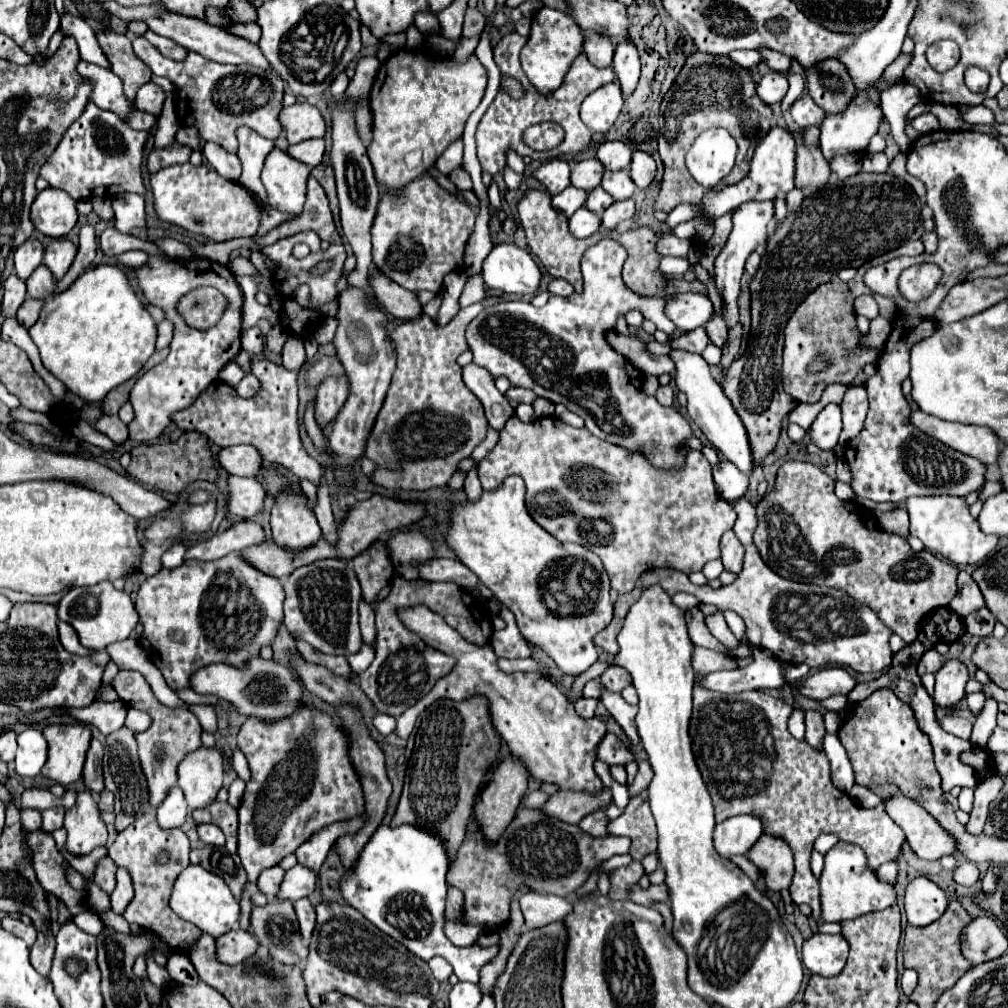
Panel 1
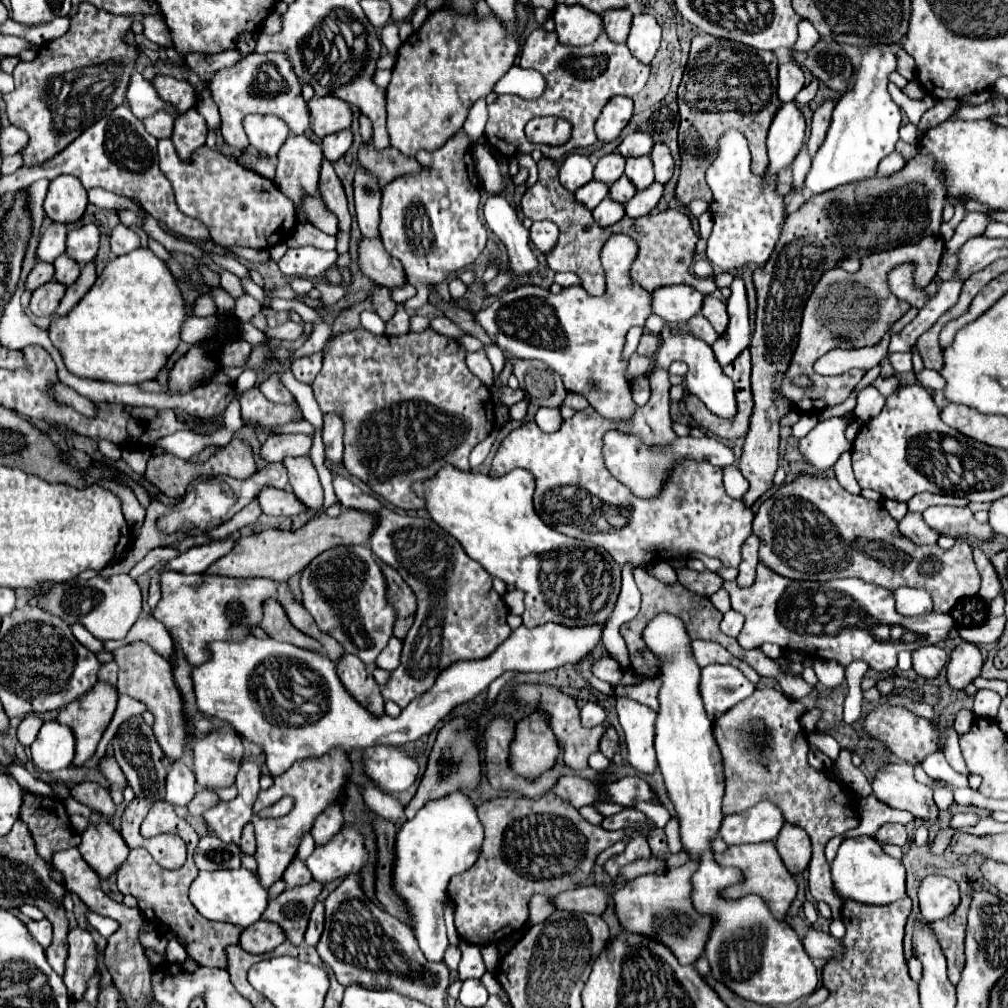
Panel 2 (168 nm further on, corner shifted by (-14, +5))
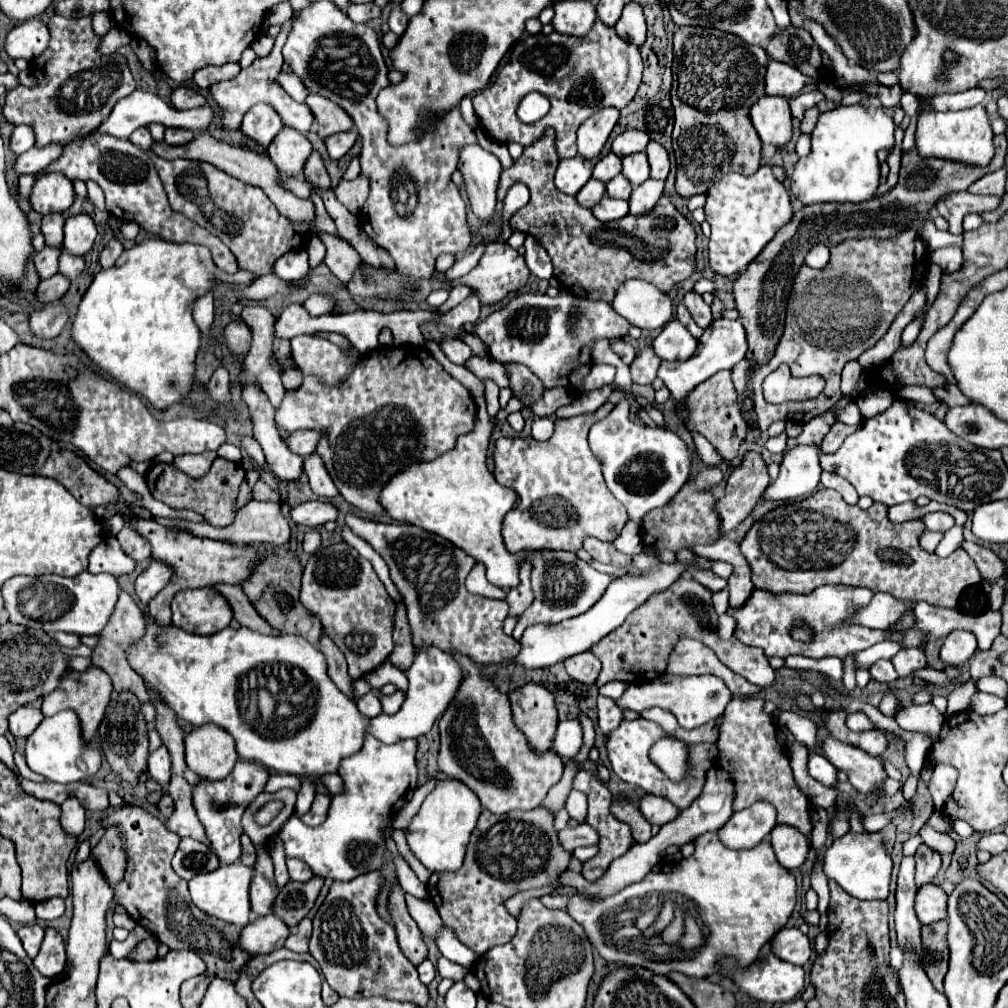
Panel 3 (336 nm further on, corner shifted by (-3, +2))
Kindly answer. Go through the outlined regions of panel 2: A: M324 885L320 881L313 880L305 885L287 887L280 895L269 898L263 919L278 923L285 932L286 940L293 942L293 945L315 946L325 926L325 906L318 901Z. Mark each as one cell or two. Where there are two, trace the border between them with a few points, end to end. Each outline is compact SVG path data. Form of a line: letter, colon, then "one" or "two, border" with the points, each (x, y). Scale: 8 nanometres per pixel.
A: two, border (317, 899), (309, 915), (303, 935), (303, 943)

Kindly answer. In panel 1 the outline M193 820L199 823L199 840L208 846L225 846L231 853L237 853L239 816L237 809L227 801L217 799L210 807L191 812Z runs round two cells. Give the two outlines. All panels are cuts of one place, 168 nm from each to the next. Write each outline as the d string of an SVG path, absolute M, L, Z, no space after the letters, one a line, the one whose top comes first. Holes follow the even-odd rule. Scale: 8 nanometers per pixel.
M217 799L210 807L191 812L197 823L210 823L219 826L225 835L225 847L231 853L237 853L239 816L237 809L227 801Z
M199 823L197 828L199 840L208 846L225 846L225 835L219 826Z

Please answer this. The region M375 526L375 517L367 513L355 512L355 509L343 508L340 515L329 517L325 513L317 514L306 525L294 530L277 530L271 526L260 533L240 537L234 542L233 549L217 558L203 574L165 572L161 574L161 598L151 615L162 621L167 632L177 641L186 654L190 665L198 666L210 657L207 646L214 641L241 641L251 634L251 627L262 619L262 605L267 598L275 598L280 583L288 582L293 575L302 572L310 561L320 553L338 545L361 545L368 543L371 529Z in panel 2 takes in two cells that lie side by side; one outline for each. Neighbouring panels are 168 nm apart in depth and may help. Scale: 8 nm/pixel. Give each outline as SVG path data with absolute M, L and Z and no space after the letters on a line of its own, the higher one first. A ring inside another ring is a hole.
M343 508L336 517L329 517L326 512L319 513L296 531L282 531L270 526L260 533L240 537L234 542L233 549L223 557L217 558L217 561L204 570L203 574L242 579L265 578L277 581L279 584L288 582L293 575L302 572L312 559L334 546L368 543L374 526L374 516L347 508Z
M165 572L161 574L161 598L151 615L157 621L162 621L167 632L177 641L186 654L190 665L198 666L210 657L207 646L214 641L241 641L251 634L251 627L262 619L262 605L267 598L275 598L279 583L265 578L232 578L208 576L204 574L189 574Z

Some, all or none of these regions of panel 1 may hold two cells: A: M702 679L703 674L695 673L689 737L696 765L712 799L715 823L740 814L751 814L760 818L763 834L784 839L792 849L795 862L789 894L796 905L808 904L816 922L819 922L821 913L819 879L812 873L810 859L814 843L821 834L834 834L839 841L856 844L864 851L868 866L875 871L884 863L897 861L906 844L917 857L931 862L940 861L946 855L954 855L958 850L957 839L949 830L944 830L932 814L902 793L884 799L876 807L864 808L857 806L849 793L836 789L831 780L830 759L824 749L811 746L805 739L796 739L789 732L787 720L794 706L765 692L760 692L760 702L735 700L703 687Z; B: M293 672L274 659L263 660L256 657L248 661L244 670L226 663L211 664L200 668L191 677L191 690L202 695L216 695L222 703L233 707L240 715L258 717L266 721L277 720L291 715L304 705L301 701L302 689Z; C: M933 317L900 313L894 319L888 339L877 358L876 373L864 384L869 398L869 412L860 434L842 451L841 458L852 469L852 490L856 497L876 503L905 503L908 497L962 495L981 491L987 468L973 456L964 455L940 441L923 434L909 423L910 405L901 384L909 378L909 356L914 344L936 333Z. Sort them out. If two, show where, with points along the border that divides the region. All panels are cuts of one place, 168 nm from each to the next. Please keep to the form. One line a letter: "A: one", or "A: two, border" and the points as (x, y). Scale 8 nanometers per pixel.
A: two, border (883, 800), (887, 815), (901, 829), (906, 843)
B: one
C: one

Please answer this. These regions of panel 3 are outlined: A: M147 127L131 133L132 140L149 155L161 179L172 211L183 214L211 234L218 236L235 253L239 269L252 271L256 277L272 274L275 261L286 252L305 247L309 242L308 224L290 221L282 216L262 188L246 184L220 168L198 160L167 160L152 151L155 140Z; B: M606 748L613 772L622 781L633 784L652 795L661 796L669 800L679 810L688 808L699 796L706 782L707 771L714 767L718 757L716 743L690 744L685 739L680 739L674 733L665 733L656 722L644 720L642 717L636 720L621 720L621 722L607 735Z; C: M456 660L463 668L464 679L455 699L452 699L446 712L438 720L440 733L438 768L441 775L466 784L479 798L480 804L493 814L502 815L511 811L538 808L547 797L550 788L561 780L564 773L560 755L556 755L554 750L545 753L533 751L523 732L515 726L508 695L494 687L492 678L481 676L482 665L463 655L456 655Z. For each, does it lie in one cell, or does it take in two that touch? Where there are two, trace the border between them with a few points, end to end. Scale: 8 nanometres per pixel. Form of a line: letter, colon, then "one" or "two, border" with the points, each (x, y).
A: one
B: two, border (666, 734), (649, 748), (647, 755), (675, 782), (683, 780), (691, 770), (689, 743)
C: one

